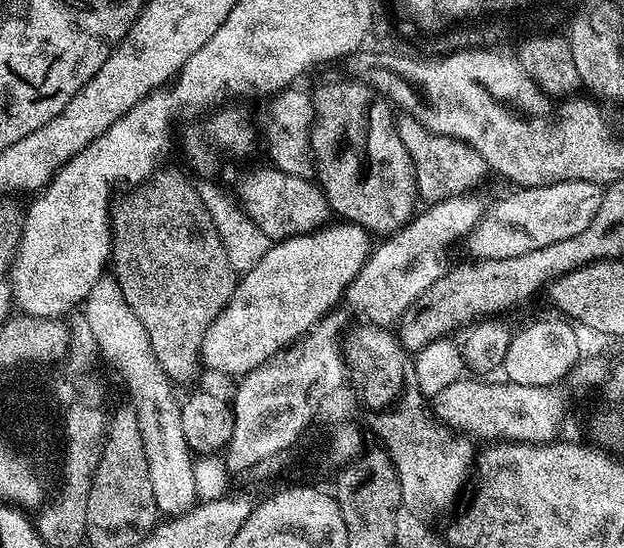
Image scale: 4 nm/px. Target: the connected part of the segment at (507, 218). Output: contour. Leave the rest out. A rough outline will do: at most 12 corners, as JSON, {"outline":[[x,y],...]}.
{"outline":[[518,187],[464,240],[474,261],[520,257],[588,229],[603,188]]}

